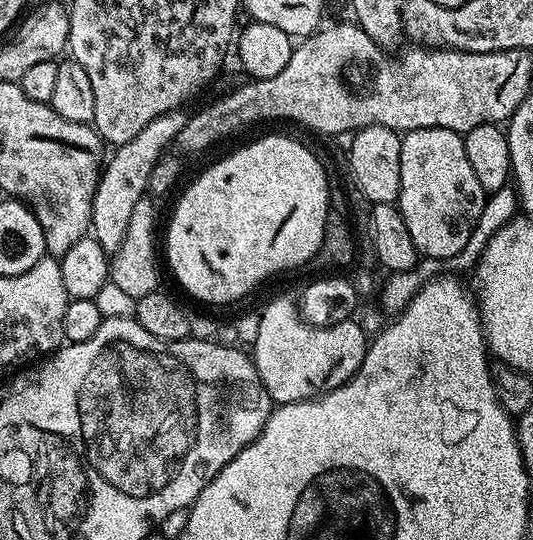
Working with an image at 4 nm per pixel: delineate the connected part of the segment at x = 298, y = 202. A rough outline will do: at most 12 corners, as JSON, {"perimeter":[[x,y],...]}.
{"perimeter":[[262,136],[186,188],[166,260],[230,304],[309,265],[322,164]]}

